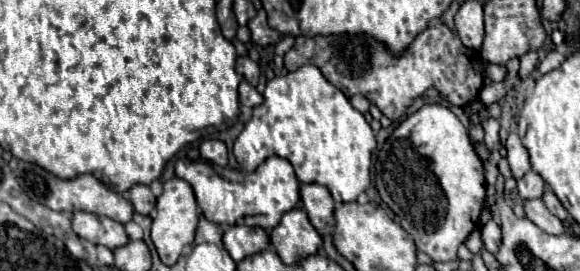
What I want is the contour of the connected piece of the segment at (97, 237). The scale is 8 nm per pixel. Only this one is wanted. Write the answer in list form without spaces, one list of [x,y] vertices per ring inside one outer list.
[[[74,211],[72,215],[72,229],[78,237],[94,243],[104,245],[108,249],[116,249],[128,243],[128,235],[124,231],[124,225],[104,217],[104,223],[98,215],[86,213],[86,211]]]

